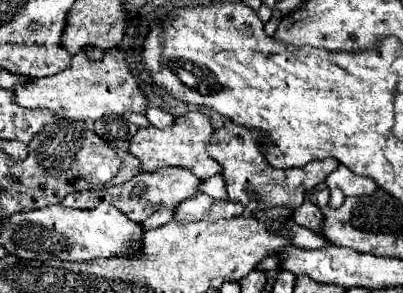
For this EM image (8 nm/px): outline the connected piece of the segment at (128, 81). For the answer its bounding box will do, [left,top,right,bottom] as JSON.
[16,49,148,121]

